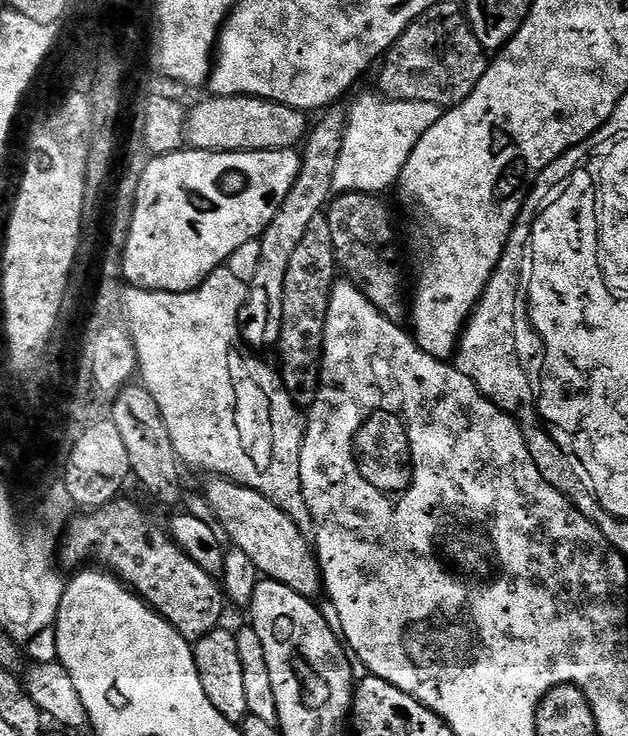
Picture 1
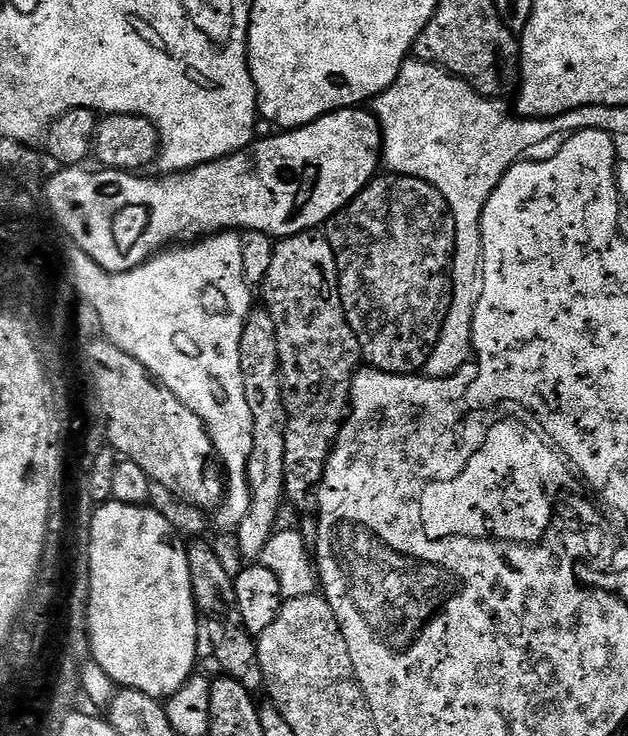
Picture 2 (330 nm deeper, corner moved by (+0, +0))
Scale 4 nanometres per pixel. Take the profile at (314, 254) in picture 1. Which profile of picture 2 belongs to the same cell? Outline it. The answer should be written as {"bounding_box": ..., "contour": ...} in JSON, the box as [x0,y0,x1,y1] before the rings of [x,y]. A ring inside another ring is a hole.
{"bounding_box":[262,230,362,514],"contour":[[[313,230],[311,232],[299,232],[293,236],[286,236],[275,241],[276,249],[274,250],[274,258],[270,261],[270,270],[266,273],[262,285],[264,291],[263,303],[269,314],[273,316],[274,327],[277,330],[278,340],[278,358],[280,359],[281,374],[281,396],[284,399],[286,418],[288,425],[286,426],[286,454],[285,454],[285,478],[284,478],[284,499],[290,505],[293,504],[298,511],[304,512],[300,514],[312,514],[319,509],[320,503],[316,497],[324,471],[326,470],[326,462],[330,458],[332,448],[336,445],[336,439],[340,433],[340,427],[348,415],[350,401],[352,398],[352,377],[356,375],[362,364],[360,347],[358,346],[358,338],[354,334],[354,330],[350,330],[350,322],[344,313],[342,306],[342,298],[340,297],[340,283],[338,282],[338,270],[336,269],[336,259],[334,258],[334,250],[330,250],[330,242],[323,231]]]}

